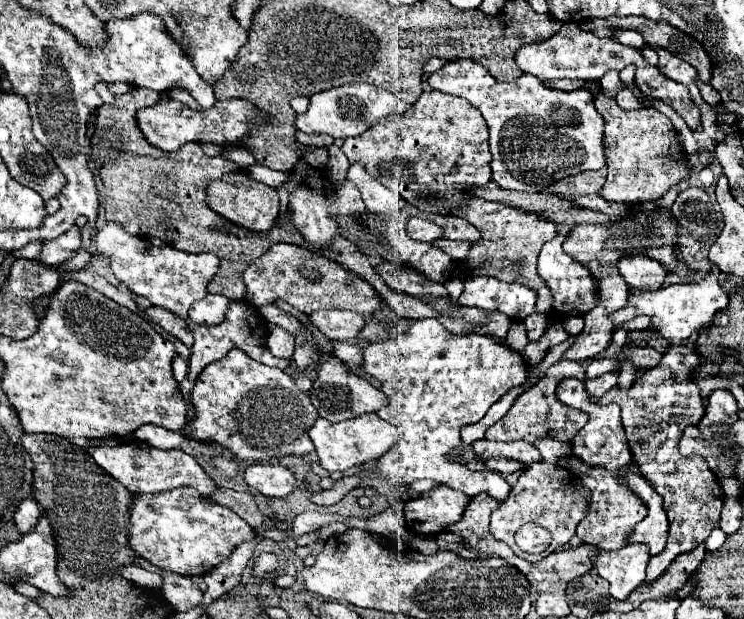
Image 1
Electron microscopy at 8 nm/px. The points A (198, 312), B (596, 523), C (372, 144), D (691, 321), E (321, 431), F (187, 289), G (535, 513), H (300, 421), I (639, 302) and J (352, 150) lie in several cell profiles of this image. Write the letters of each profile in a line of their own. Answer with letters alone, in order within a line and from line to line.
A
B
C J
D I
E
F
G
H

